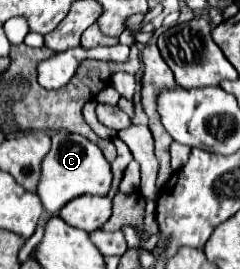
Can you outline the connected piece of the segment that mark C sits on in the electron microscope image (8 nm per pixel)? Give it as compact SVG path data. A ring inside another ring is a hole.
M57 131L51 135L51 149L47 157L43 157L41 165L41 177L39 185L35 189L37 197L41 199L41 205L47 213L59 211L67 201L91 193L91 195L107 195L111 187L111 167L109 161L103 157L101 149L91 143L89 139L69 133L69 131Z

